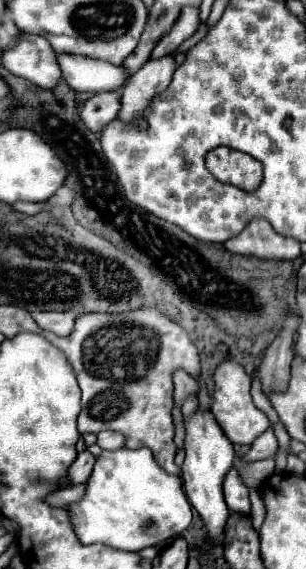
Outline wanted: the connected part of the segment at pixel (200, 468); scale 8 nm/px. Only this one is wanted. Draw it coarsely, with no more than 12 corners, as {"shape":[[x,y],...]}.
{"shape":[[209,408],[185,424],[181,480],[211,538],[229,508],[223,478],[235,450]]}

